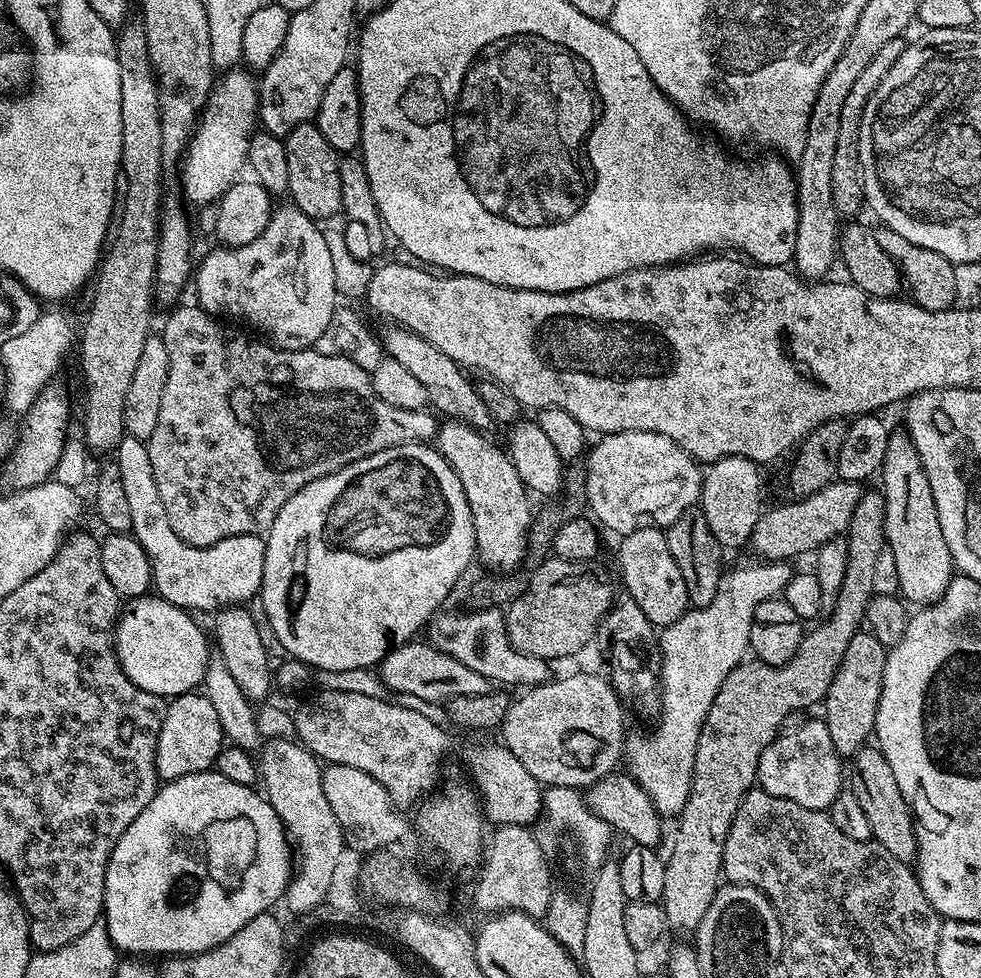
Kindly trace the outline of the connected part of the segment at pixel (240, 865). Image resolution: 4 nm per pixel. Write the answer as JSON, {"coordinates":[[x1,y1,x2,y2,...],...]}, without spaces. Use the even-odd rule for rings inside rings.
{"coordinates":[[215,770,195,772,194,774,186,774,177,780,167,781,163,786,157,787,154,798,150,802,150,806,146,806,146,810,142,810,142,814,138,814,138,818,134,818,134,822,130,822,130,826,126,826,126,834,122,834,122,838,118,838,118,846,114,846,114,850,110,854,108,869,106,870,106,890,104,891,104,911,102,913,102,920,103,923,108,925,108,933,112,939,112,945,121,953,148,954,144,952,164,952,160,954,171,954,172,956,196,956,199,952,205,952,214,946,218,946,222,942,226,942,230,938,234,938,234,934,238,934,238,930,242,930,242,926,246,926,246,922,250,922,250,918,258,918,258,914,275,909,275,904,279,905,281,903,284,891,288,889,289,879,290,841,287,832,284,830,284,823,278,818,274,806,270,806,270,802,261,795,255,787,247,788,246,786,238,786,238,782,230,782,230,778,222,778,222,774,218,774]]}

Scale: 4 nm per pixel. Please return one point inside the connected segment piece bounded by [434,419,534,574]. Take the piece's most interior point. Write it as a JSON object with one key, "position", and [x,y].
{"position":[499,507]}

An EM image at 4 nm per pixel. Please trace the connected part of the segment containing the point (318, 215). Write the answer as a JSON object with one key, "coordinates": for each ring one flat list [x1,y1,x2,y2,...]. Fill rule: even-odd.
{"coordinates":[[315,122,294,126,284,140,284,149,288,171,287,195,292,196,294,207,317,222,328,222,324,220,331,216,339,217,342,212,342,178,338,178,340,156,334,146,322,138,320,127]]}

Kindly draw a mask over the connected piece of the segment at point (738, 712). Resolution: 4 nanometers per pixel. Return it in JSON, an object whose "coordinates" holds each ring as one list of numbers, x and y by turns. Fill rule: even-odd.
{"coordinates":[[865,491,860,495,858,506,854,506,854,514,850,518,846,539,848,561,846,574,842,574,842,590,836,601,830,605,827,615,812,626,817,628,809,627,805,631,794,658,790,658,790,662,785,664,740,663,734,670,730,670,730,674,722,682,706,714,706,722,702,722,694,754,692,789,686,798,686,806,675,821,676,837,672,840,672,849,666,852,664,862,662,907,669,929,677,928,680,932,695,933,706,910,710,910,710,902,716,897,716,889,722,884,724,847,728,831,734,822,734,814,738,814,744,795,757,783,756,771,762,758,762,750,766,750,766,746,770,746,770,742,780,735,782,729,789,723,788,716,802,711,803,708,812,708,815,704,817,707,823,701,824,695,830,690,830,682,834,680,834,674,842,662,842,654,846,654,846,646,850,646,850,638,854,638,854,634,861,631,865,623,864,611,867,610,867,603,874,593,874,565,878,563,878,554,886,551,883,491]]}

